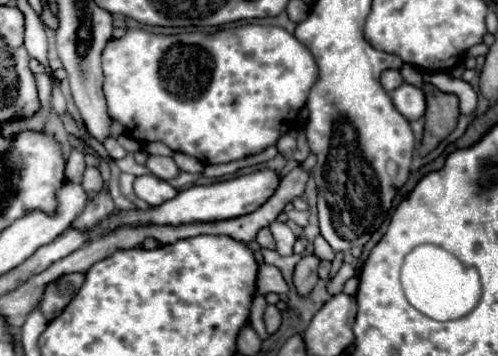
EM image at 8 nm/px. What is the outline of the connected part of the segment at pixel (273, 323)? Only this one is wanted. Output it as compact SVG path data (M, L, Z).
M267 305L267 311L265 311L265 325L267 325L267 333L275 333L281 325L281 313L275 305Z

